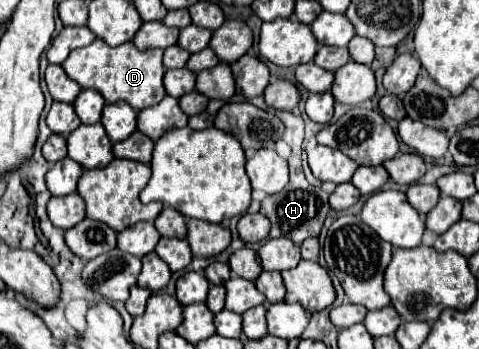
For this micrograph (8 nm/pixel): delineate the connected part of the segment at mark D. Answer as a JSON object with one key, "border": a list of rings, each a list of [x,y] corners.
{"border":[[[94,39],[88,47],[74,49],[68,55],[68,59],[62,63],[62,69],[80,87],[96,89],[106,103],[126,101],[132,105],[134,111],[140,111],[158,103],[166,95],[166,89],[162,83],[166,73],[162,65],[162,53],[164,53],[162,49],[138,51],[132,41],[122,43],[118,47],[110,47],[102,39]]]}

